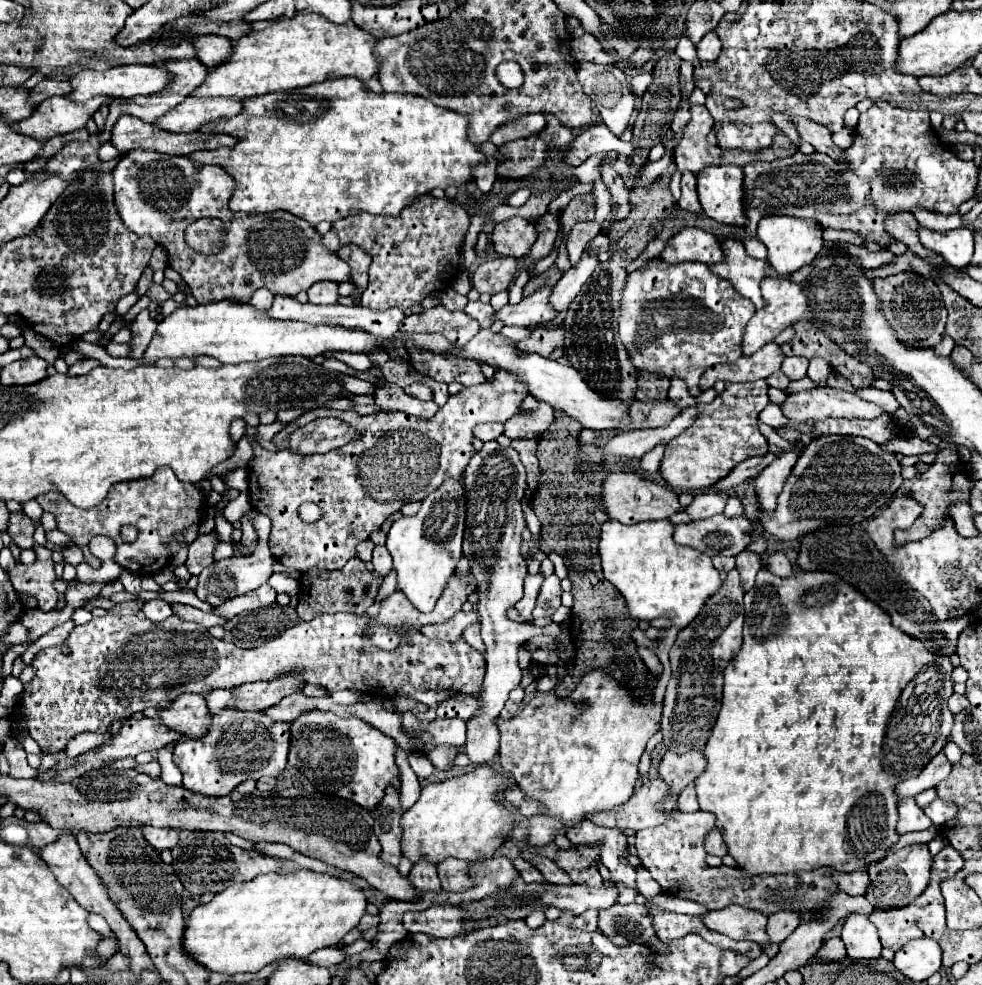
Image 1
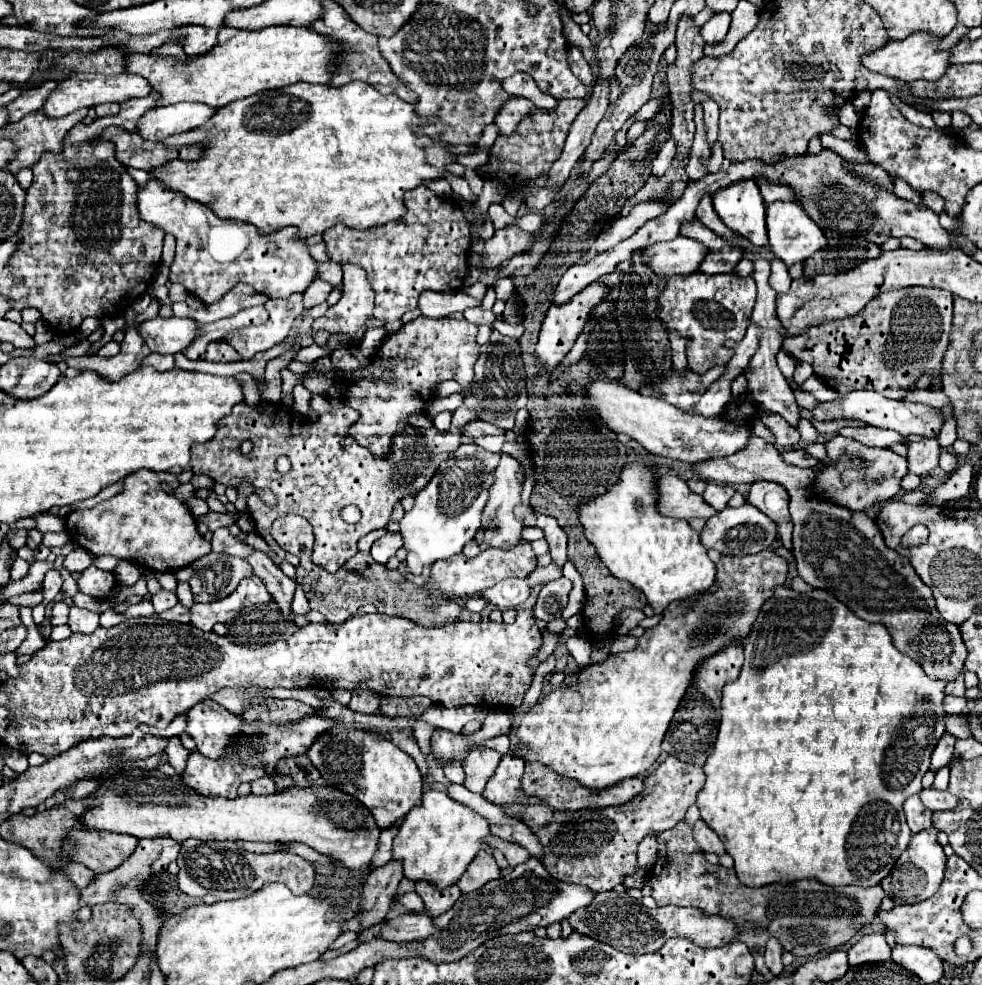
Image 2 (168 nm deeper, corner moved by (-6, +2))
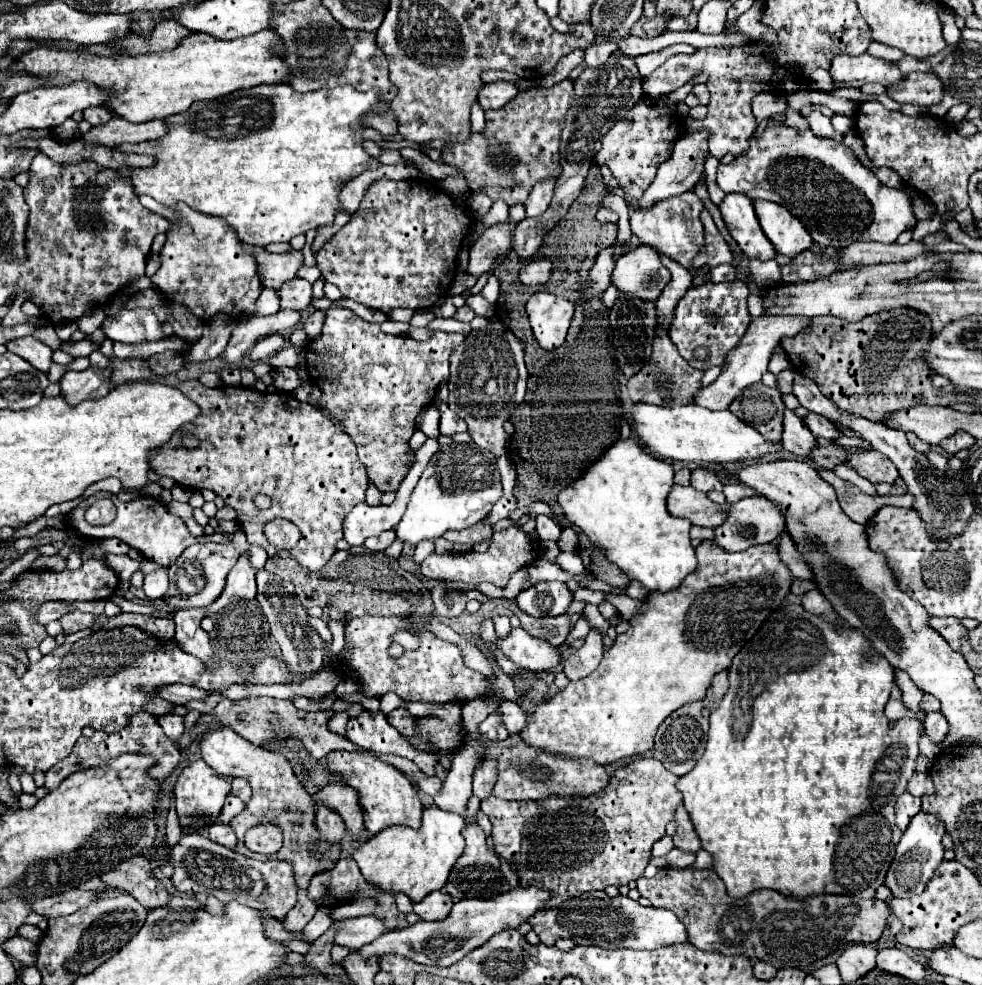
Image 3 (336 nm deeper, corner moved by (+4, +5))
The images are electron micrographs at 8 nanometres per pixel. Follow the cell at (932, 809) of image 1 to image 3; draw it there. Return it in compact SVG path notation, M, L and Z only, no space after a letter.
M914 772L914 776L908 780L906 790L912 796L926 796L926 794L934 794L934 784L930 774L922 774L922 772Z

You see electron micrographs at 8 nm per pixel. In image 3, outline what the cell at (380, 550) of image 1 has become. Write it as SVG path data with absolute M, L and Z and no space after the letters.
M386 530L386 532L382 532L380 536L368 538L368 540L364 542L364 546L370 548L370 550L374 550L374 552L384 552L394 540L396 540L396 532L394 532L394 530Z

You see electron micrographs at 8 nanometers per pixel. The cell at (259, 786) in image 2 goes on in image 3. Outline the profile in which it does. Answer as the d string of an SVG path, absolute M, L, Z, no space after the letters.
M234 778L232 780L232 790L230 790L234 796L238 796L244 804L250 802L250 796L252 796L252 790L250 790L250 784L242 778Z

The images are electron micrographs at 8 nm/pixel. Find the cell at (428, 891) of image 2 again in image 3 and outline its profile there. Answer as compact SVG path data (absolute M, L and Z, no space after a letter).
M436 890L432 894L428 894L424 900L414 904L414 912L422 918L422 920L444 920L448 916L448 912L452 910L454 900L444 892L444 890Z

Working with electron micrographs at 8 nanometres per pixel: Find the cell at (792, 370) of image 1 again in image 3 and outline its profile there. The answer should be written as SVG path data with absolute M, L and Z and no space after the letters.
M784 370L776 376L778 380L778 390L780 394L790 394L792 392L792 380L794 380L794 370Z

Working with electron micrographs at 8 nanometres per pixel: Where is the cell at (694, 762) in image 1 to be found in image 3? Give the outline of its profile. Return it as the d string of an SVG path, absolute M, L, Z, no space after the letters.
M638 758L620 766L608 788L592 796L548 796L548 800L536 802L508 802L496 796L488 796L482 800L480 810L492 822L492 842L496 854L508 860L520 884L524 888L536 886L552 892L552 900L548 908L560 906L564 900L580 896L592 890L604 890L606 886L622 886L630 880L638 880L644 876L644 870L652 858L652 846L664 836L664 828L670 820L674 820L674 808L682 804L682 794L676 790L676 780L672 772L664 768L662 762L654 758Z

